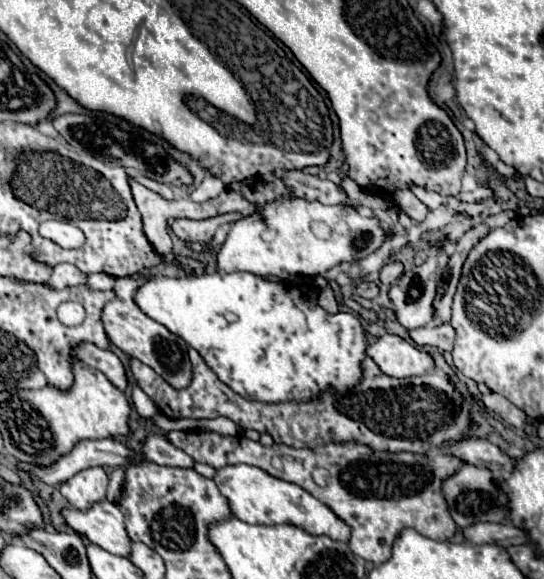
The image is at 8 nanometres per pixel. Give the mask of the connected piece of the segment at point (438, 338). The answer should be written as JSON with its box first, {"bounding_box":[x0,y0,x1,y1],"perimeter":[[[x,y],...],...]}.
{"bounding_box":[408,323,455,353],"perimeter":[[[447,323],[410,330],[408,335],[417,346],[431,345],[431,347],[441,349],[443,353],[449,353],[453,349],[453,341],[455,341],[455,329]]]}

